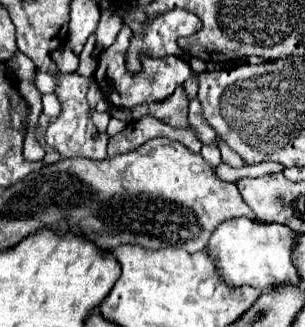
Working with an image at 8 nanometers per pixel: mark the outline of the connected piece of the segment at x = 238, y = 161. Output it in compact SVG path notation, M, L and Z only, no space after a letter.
M217 135L218 139L218 147L221 152L221 159L226 164L229 164L233 168L241 168L245 166L245 162L241 159L239 155L237 155L235 152L233 152L225 142L223 142L222 138Z

